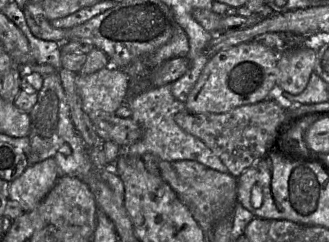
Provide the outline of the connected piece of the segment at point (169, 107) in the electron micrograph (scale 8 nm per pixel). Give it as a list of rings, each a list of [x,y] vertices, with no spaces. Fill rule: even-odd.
[[[171,85],[151,87],[148,90],[127,98],[125,104],[131,110],[131,119],[142,129],[142,137],[131,146],[123,149],[123,154],[139,156],[152,153],[163,161],[174,162],[191,160],[203,164],[208,169],[228,173],[227,167],[198,138],[182,130],[175,122],[174,116],[186,110],[185,102],[177,100],[171,93]]]

